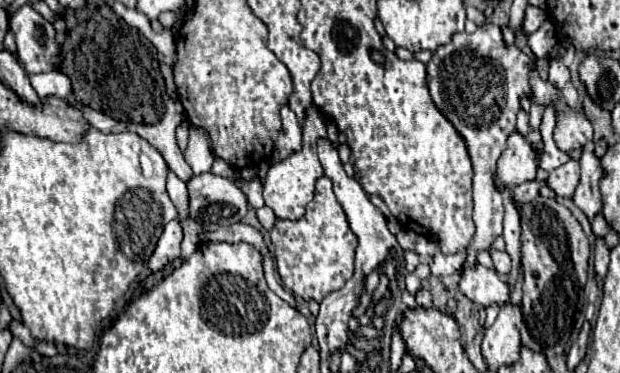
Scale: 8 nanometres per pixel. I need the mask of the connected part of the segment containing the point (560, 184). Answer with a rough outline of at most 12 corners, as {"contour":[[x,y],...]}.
{"contour":[[568,160],[550,172],[546,186],[572,198],[580,164]]}

